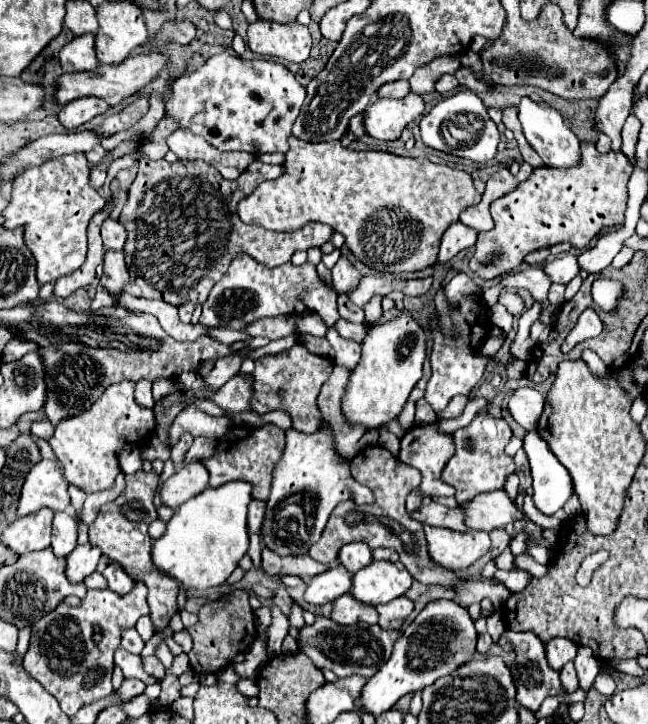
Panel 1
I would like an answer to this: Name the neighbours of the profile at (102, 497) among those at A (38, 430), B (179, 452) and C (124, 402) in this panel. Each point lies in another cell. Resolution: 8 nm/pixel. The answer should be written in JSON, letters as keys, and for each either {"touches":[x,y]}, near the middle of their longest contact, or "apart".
{"A":"apart","B":"apart","C":{"touches":[105,488]}}

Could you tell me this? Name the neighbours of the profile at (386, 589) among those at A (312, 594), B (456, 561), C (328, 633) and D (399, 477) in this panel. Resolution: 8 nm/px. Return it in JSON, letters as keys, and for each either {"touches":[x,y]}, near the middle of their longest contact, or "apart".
{"A":{"touches":[351,583]},"B":"apart","C":"apart","D":{"touches":[407,571]}}

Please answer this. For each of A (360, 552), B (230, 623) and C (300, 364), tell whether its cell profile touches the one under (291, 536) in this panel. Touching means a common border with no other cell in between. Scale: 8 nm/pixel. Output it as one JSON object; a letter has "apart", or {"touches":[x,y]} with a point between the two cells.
{"A":"apart","B":"apart","C":{"touches":[304,432]}}

